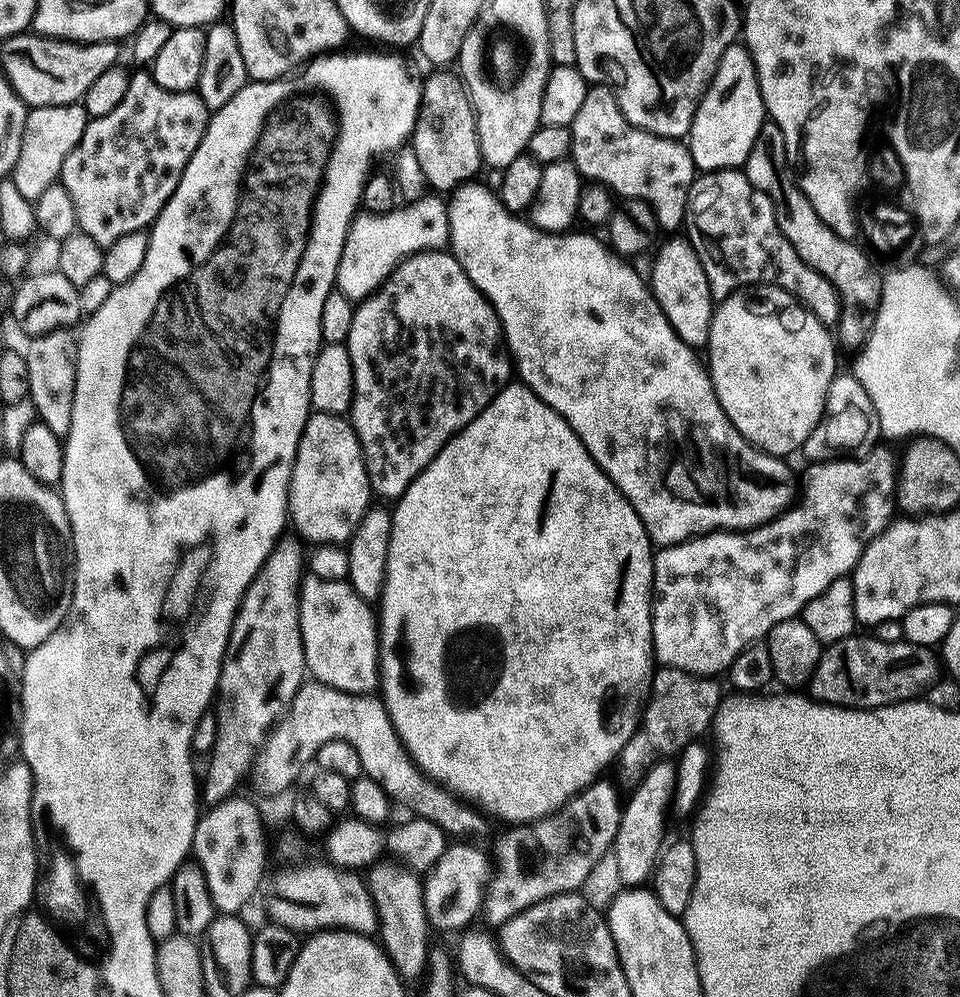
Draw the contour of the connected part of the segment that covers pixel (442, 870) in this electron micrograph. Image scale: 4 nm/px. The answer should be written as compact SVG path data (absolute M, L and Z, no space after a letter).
M452 842L445 848L442 858L429 868L423 877L424 905L428 923L433 929L452 932L455 928L467 929L472 919L479 917L484 902L484 890L490 879L490 856L468 842Z

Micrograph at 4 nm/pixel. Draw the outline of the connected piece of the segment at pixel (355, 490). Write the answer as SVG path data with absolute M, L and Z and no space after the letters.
M313 411L300 435L288 486L288 514L295 535L309 545L347 545L374 500L356 431L343 415Z

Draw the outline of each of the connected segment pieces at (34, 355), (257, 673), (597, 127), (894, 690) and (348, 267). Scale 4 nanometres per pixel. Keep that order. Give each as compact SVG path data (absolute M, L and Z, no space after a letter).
M66 328L48 332L27 341L24 352L26 366L30 370L30 390L28 395L36 408L39 423L50 426L58 437L67 437L72 425L74 410L74 390L76 389L76 345L75 335Z
M281 535L240 599L240 608L224 651L218 695L214 700L216 745L210 753L212 761L208 764L208 773L202 776L205 805L220 804L235 793L232 791L249 773L260 745L280 717L291 708L296 691L305 683L300 633L300 582L305 575L305 545L295 535Z
M607 84L589 87L578 114L574 114L572 130L572 165L580 171L585 181L605 184L620 198L644 200L654 210L656 223L661 229L679 229L684 222L684 207L688 201L688 191L698 175L698 169L688 152L687 143L671 136L650 134L634 126L622 114L616 101L616 93Z
M872 634L860 635L842 638L821 651L820 661L810 681L813 700L839 704L842 708L898 706L903 700L923 697L923 692L939 678L940 672L942 676L942 664L933 649L907 642L882 642Z
M428 194L413 204L401 203L391 208L389 212L361 211L352 217L348 226L346 240L342 246L342 258L338 262L336 271L335 291L346 294L353 302L365 300L383 284L384 279L399 266L407 256L416 252L430 252L440 250L448 244L448 206L439 195Z

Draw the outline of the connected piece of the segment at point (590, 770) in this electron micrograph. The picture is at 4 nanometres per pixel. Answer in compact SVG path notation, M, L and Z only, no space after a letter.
M523 382L505 384L504 389L486 406L486 410L482 410L482 414L478 414L478 418L474 418L474 422L470 422L457 436L450 438L450 442L446 442L446 446L442 446L442 450L430 462L430 466L426 466L426 470L422 470L422 474L418 474L418 478L414 478L414 482L410 482L408 489L395 501L391 513L390 550L386 558L384 588L380 592L378 601L378 639L380 641L378 692L383 699L384 709L388 711L388 717L394 726L394 730L404 744L404 749L409 752L412 761L416 763L428 779L447 789L452 796L475 806L481 813L505 820L505 825L529 824L532 820L540 820L543 816L549 816L552 812L560 811L562 805L567 804L577 792L581 792L590 784L595 784L598 777L603 773L600 771L611 760L613 763L619 757L621 750L626 746L626 742L638 727L637 717L624 716L620 720L620 711L624 708L624 699L639 684L647 685L654 671L654 657L652 655L652 602L654 599L652 595L652 558L654 545L648 537L642 518L638 518L634 506L630 506L630 502L616 489L612 479L596 465L594 458L590 458L586 446L582 446L578 434L574 434L572 427L554 409L546 406L546 402L542 402L542 398L538 398L538 394L530 391Z

